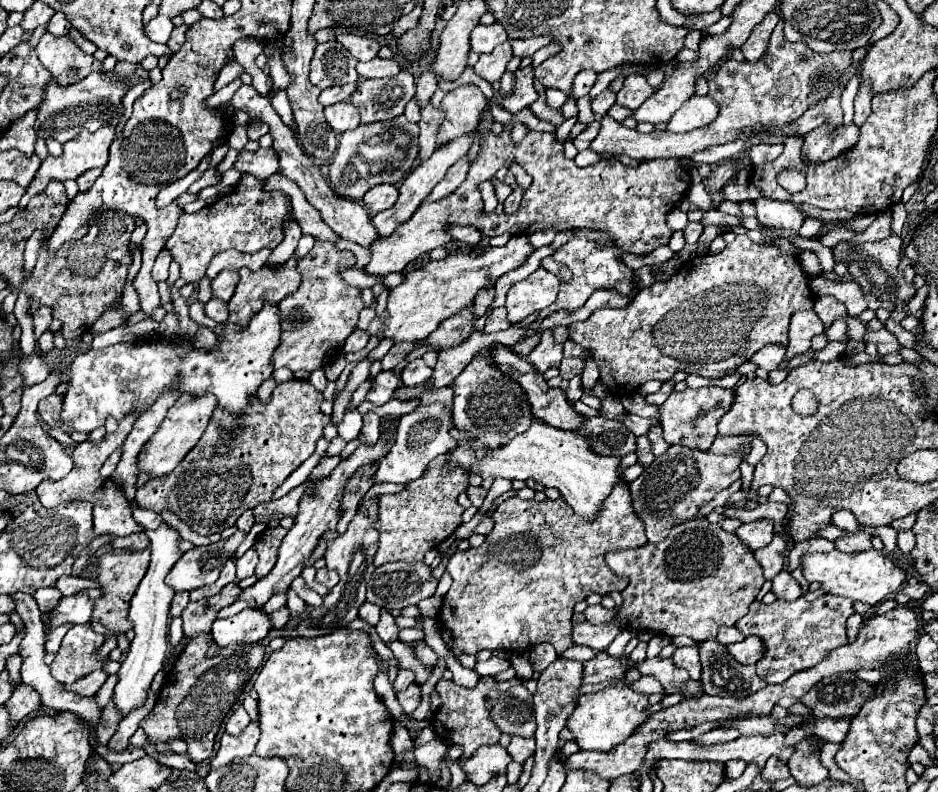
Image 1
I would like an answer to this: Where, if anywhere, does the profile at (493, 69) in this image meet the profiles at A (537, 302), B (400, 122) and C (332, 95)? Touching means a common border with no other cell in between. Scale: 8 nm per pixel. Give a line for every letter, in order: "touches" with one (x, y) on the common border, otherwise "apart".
A: apart
B: apart
C: apart

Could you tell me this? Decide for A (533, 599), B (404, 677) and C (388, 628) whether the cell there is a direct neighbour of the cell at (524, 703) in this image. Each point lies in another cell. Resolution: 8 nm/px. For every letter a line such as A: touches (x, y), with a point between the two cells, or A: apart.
A: apart
B: apart
C: apart

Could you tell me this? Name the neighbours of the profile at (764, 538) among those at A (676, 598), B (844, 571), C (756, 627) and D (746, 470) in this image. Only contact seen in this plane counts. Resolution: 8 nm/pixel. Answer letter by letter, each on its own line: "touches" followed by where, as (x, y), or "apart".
A: touches (743, 542)
B: apart
C: apart
D: apart

